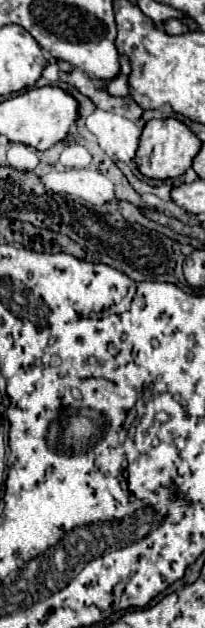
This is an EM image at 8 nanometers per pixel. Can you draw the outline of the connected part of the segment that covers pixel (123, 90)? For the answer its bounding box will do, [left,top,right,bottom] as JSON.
[108,76,128,96]

